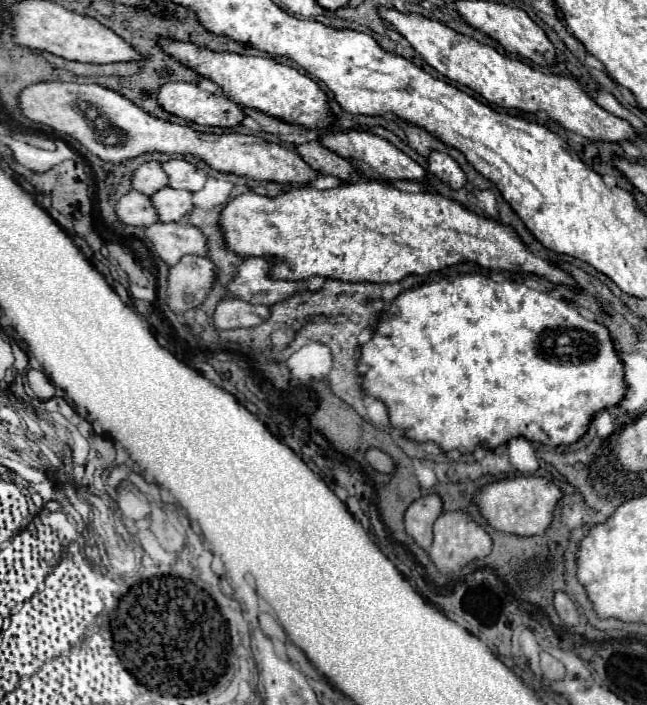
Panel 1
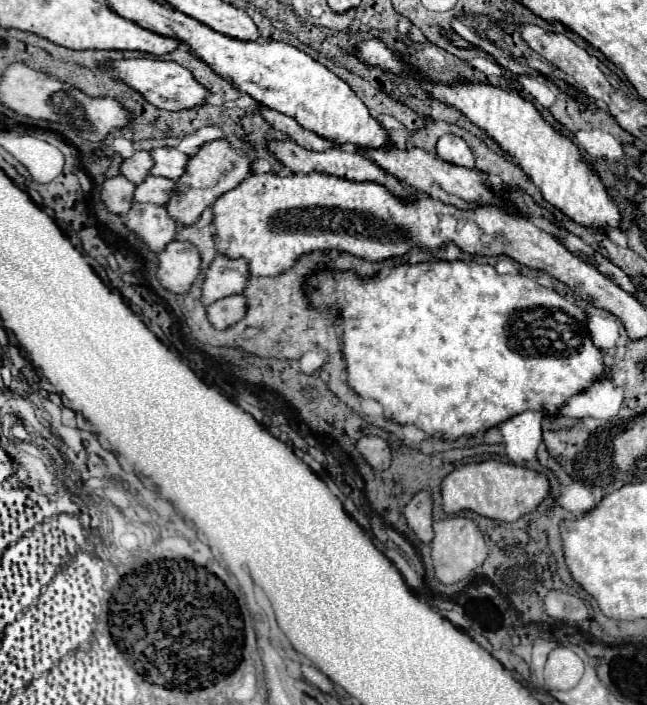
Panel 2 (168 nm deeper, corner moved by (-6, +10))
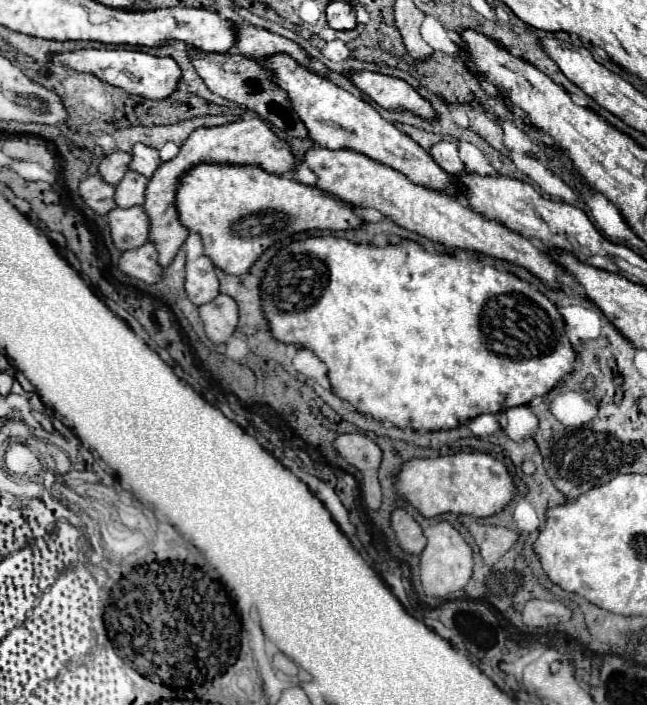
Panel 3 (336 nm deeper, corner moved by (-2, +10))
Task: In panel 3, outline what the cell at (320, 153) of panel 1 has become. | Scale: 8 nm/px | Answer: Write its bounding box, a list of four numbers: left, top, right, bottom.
[189,46,307,138]

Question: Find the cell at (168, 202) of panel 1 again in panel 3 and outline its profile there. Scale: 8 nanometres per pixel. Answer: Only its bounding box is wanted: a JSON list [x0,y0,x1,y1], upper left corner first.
[115,172,147,208]

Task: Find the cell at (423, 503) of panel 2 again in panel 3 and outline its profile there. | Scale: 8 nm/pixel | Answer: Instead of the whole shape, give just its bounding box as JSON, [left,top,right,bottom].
[391,510,425,554]

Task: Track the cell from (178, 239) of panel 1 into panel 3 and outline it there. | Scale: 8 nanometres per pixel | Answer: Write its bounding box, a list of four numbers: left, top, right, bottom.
[107,206,149,250]

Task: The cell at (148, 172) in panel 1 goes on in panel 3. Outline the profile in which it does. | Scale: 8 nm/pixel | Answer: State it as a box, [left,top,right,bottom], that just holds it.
[99,152,131,184]

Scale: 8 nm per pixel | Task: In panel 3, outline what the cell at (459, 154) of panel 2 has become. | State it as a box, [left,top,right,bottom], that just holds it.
[429,142,465,174]

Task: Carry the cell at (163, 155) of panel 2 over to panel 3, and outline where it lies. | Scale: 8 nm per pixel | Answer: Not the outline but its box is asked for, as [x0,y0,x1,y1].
[129,144,161,178]

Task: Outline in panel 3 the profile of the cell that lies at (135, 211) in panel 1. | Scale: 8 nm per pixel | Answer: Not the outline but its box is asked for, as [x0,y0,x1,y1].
[79,176,115,216]

